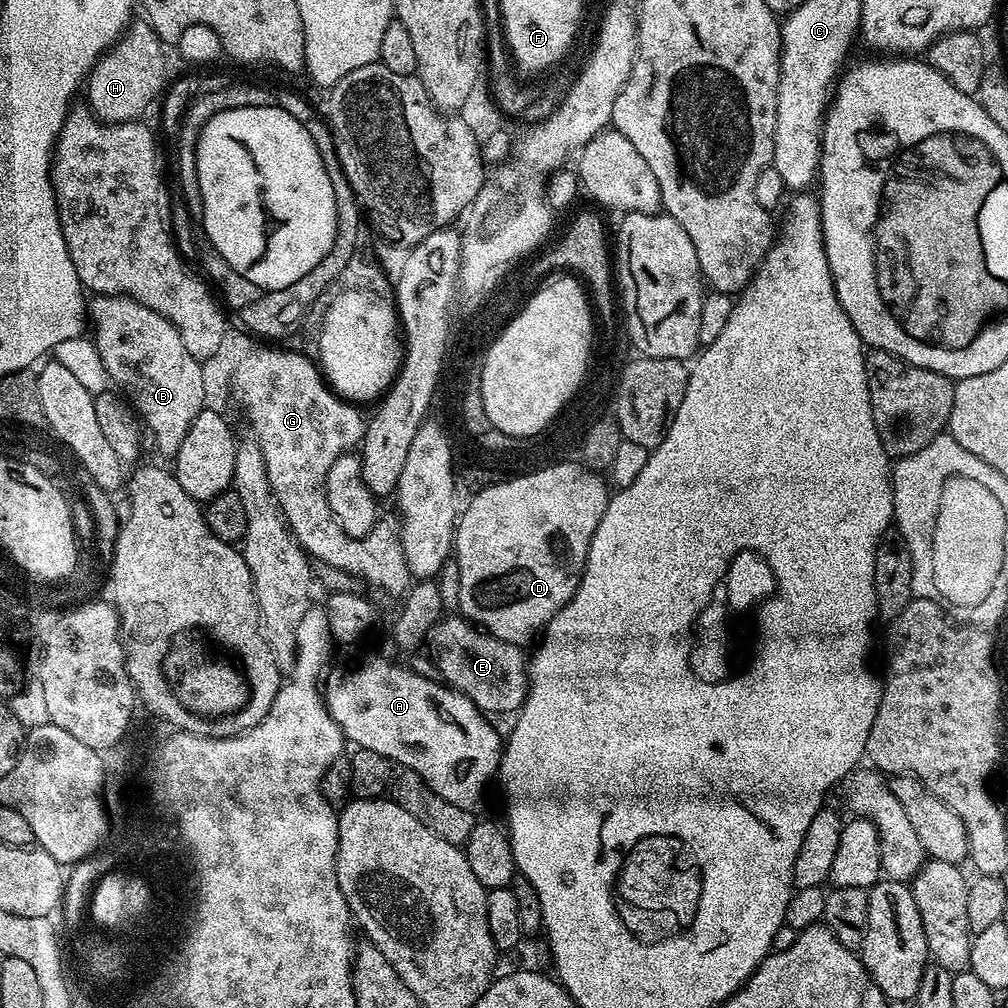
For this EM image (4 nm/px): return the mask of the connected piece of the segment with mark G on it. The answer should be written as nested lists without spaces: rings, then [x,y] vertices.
[[[276,346],[270,352],[252,356],[237,372],[234,390],[239,393],[239,397],[235,403],[244,407],[244,412],[252,423],[252,436],[261,448],[269,482],[279,498],[285,520],[302,549],[310,553],[313,559],[318,558],[320,564],[334,566],[362,580],[364,578],[378,589],[399,597],[408,590],[412,582],[400,537],[368,534],[362,539],[350,538],[342,530],[342,526],[338,525],[326,500],[326,476],[341,455],[355,449],[363,441],[366,420],[363,415],[360,417],[361,409],[355,403],[349,403],[336,395],[326,383],[321,369],[313,361],[312,364],[296,352],[282,352]]]

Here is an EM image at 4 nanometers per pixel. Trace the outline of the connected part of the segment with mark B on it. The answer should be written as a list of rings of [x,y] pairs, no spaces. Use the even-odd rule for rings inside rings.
[[[93,295],[86,312],[109,381],[136,409],[141,421],[152,427],[157,450],[168,458],[176,457],[190,422],[205,409],[201,361],[186,350],[182,334],[169,320],[128,296]]]

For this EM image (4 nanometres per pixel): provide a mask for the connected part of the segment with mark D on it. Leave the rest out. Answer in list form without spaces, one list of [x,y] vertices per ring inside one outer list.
[[[552,462],[546,468],[538,469],[537,472],[528,472],[525,476],[514,477],[513,480],[504,478],[499,484],[490,485],[489,488],[475,493],[471,499],[472,501],[465,508],[463,505],[462,511],[459,513],[454,541],[454,557],[457,560],[461,579],[459,615],[466,620],[471,620],[473,624],[484,629],[485,632],[489,632],[491,636],[502,642],[510,642],[521,646],[527,646],[528,643],[531,645],[548,627],[548,623],[568,605],[570,598],[574,598],[574,594],[578,590],[580,579],[584,573],[584,563],[588,561],[588,551],[592,545],[594,532],[598,530],[598,524],[602,522],[602,514],[606,510],[610,499],[609,485],[604,478],[590,476],[588,469],[585,472],[579,472],[579,468],[573,466],[565,467],[562,465],[558,468]]]

